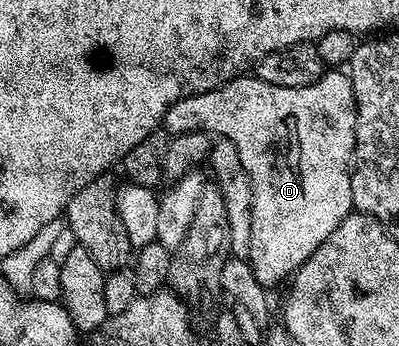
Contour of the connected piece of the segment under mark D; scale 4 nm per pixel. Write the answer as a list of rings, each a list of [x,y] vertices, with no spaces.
[[[329,69],[311,85],[284,87],[283,85],[267,85],[267,81],[257,78],[256,74],[242,73],[222,87],[216,87],[207,93],[192,95],[183,102],[185,107],[183,107],[183,113],[179,117],[182,128],[200,129],[206,133],[212,133],[214,136],[227,138],[231,141],[231,145],[235,145],[235,149],[239,149],[239,161],[243,161],[243,169],[247,173],[247,181],[251,185],[251,241],[249,242],[247,260],[253,267],[255,277],[258,278],[264,288],[272,289],[276,283],[283,282],[282,284],[284,284],[304,265],[307,257],[311,257],[311,253],[315,253],[315,249],[319,249],[319,245],[323,245],[323,241],[327,241],[327,237],[331,237],[331,233],[335,233],[335,229],[354,210],[349,172],[353,162],[353,150],[355,149],[357,106],[348,74],[341,69]]]

